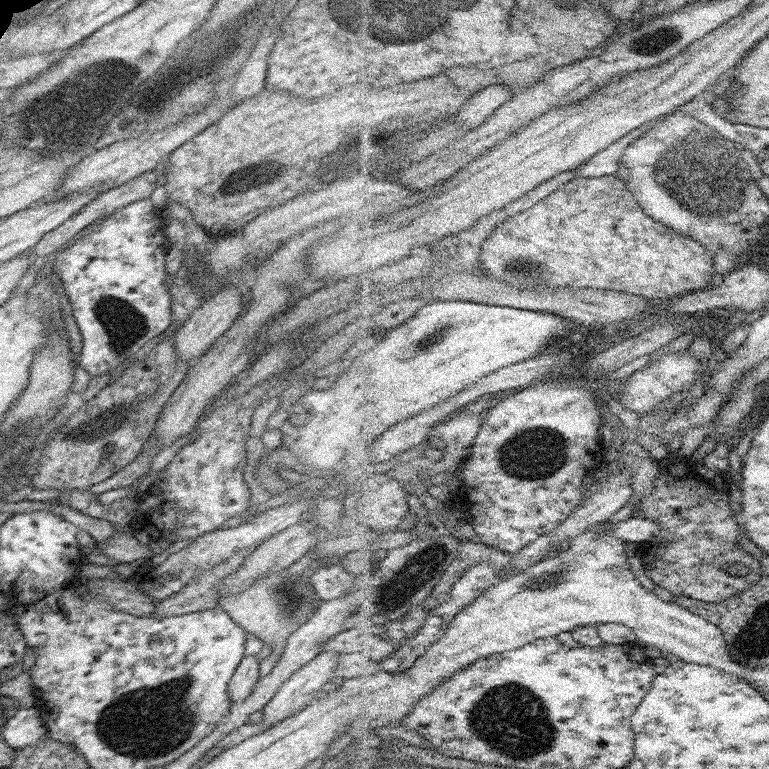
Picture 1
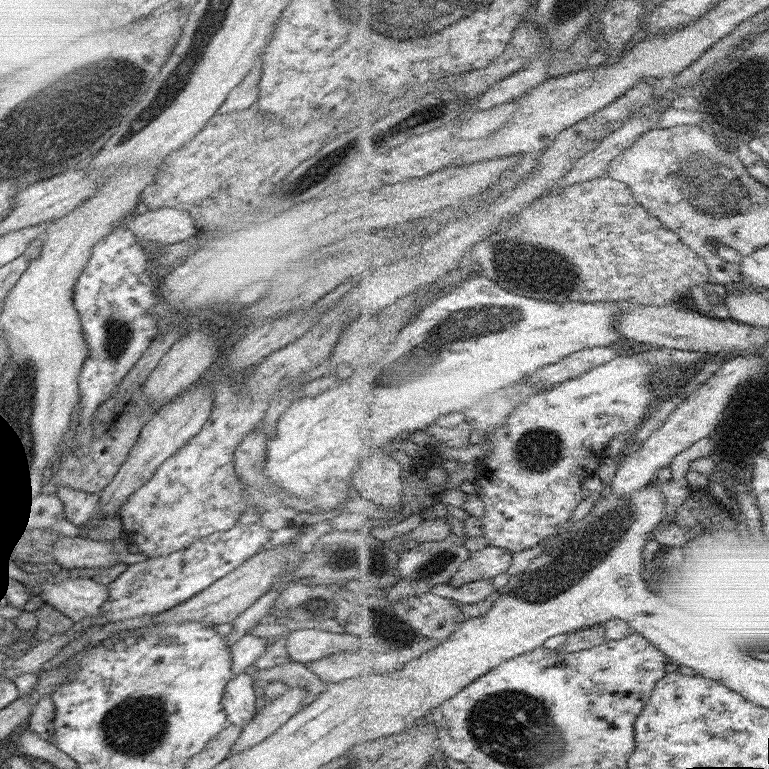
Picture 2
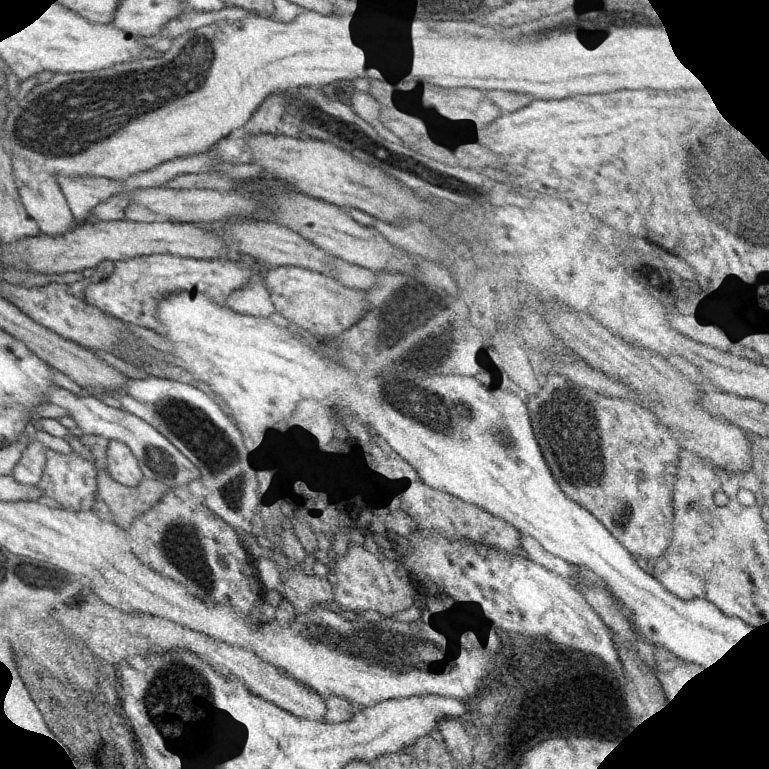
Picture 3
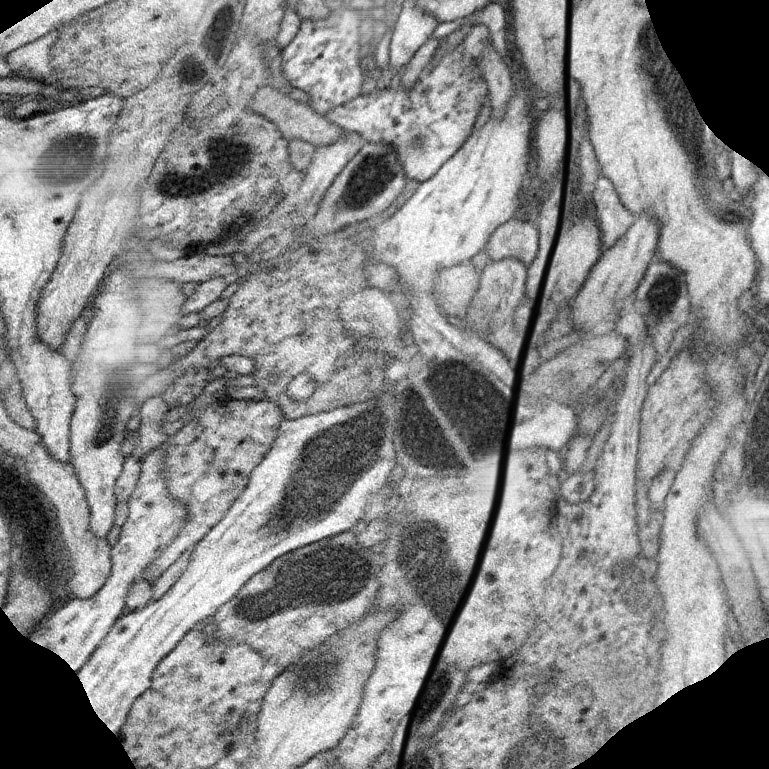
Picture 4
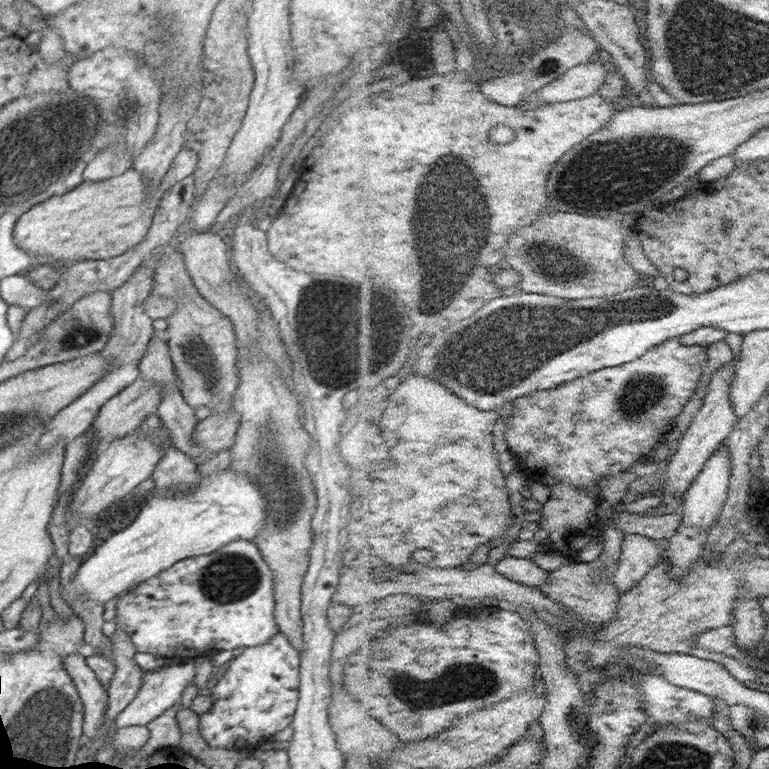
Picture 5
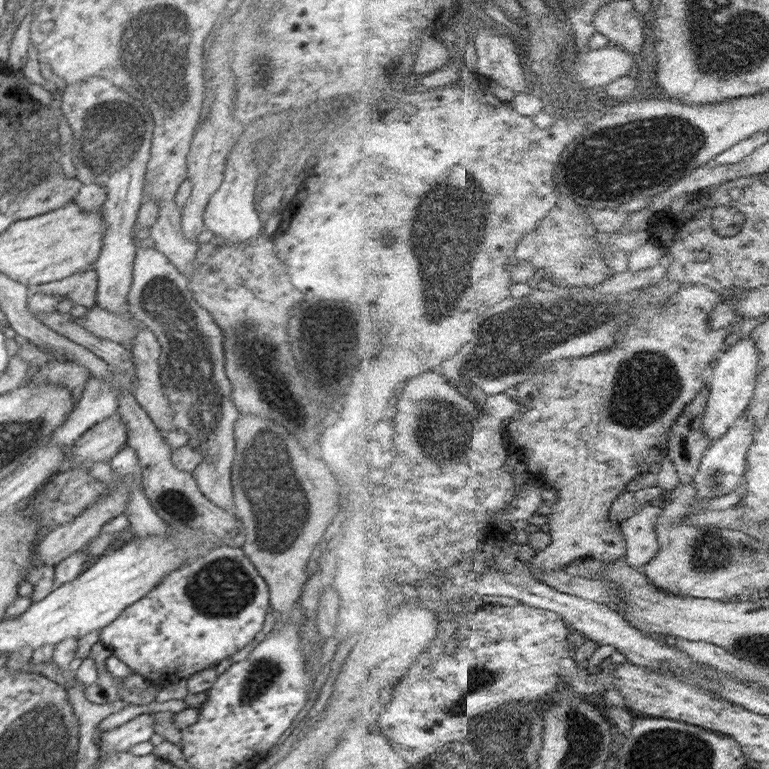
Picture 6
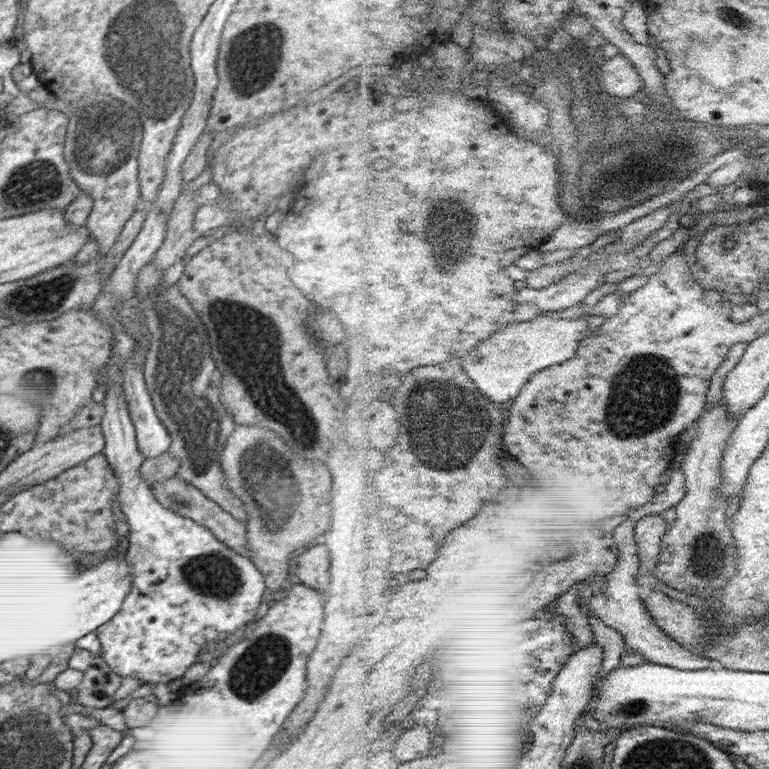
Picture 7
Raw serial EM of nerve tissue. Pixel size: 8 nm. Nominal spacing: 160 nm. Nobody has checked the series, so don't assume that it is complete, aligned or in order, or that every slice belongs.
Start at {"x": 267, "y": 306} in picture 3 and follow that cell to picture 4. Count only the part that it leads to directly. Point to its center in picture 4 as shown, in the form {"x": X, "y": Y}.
{"x": 518, "y": 238}

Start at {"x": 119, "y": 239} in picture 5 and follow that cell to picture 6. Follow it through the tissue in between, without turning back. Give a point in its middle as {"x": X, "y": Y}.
{"x": 50, "y": 247}

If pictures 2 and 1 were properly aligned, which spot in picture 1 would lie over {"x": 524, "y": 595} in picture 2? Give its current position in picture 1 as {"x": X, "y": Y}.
{"x": 524, "y": 595}

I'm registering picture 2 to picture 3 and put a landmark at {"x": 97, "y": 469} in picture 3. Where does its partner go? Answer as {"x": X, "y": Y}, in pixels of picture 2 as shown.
{"x": 283, "y": 667}

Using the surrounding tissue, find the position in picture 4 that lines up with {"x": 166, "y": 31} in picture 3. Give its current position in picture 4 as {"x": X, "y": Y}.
{"x": 749, "y": 189}

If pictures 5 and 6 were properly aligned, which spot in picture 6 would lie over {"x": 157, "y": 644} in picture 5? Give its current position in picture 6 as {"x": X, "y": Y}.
{"x": 157, "y": 654}

